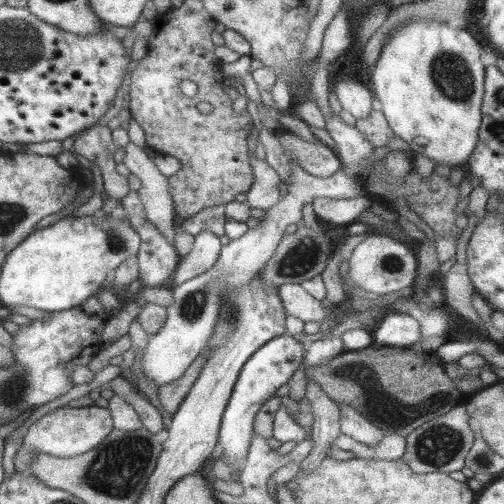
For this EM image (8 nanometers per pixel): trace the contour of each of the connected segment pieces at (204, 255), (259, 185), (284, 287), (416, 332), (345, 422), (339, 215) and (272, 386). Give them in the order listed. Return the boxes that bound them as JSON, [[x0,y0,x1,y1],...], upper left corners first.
[[168,229,223,288],[246,154,284,211],[278,284,337,323],[371,313,420,347],[336,402,385,446],[311,194,373,225],[219,333,304,485]]

